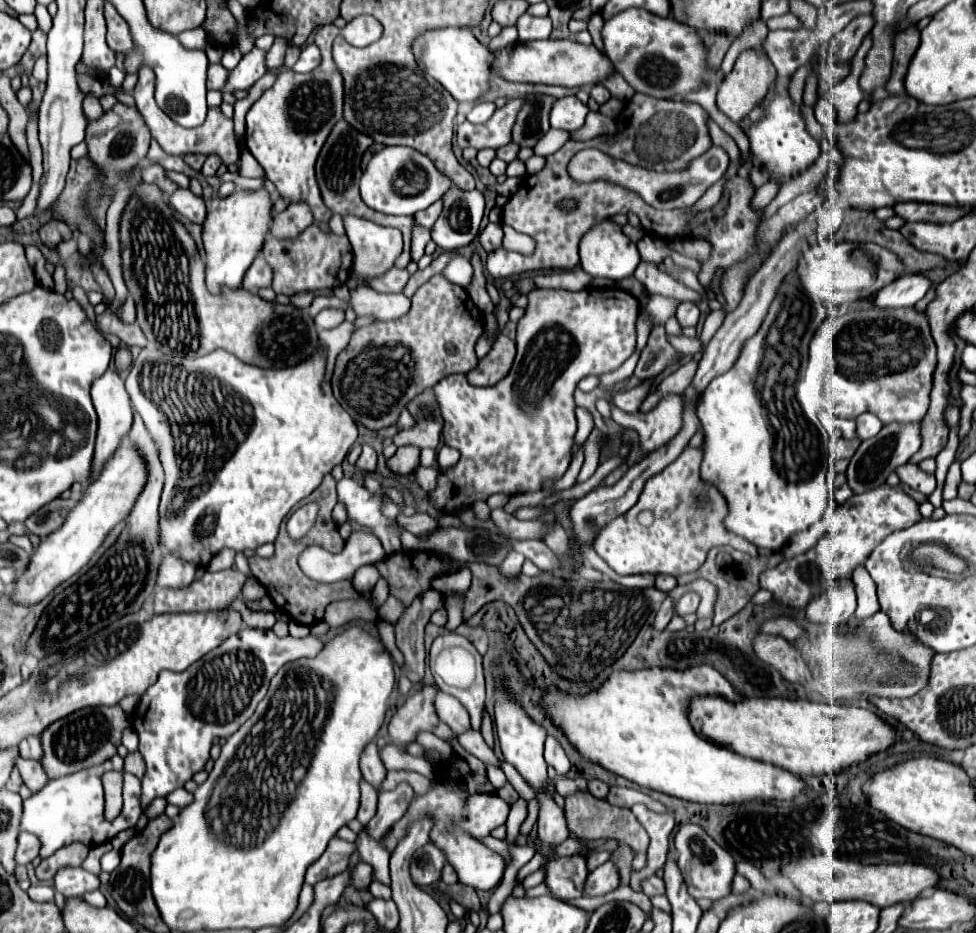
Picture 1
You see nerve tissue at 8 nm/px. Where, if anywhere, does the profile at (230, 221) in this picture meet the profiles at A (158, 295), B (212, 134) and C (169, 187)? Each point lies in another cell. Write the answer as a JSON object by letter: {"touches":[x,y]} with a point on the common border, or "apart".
{"A":{"touches":[220,287]},"B":"apart","C":"apart"}

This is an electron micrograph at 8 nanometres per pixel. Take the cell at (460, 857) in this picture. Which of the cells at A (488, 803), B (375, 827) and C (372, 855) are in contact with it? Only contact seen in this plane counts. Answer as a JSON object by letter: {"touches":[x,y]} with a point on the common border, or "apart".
{"A":{"touches":[466,820]},"B":{"touches":[399,818]},"C":{"touches":[384,847]}}

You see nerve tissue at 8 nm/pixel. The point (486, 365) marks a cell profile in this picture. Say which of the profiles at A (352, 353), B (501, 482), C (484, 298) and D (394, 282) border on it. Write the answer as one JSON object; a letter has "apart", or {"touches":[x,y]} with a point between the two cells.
{"A":{"touches":[473,368]},"B":{"touches":[501,378]},"C":"apart","D":"apart"}

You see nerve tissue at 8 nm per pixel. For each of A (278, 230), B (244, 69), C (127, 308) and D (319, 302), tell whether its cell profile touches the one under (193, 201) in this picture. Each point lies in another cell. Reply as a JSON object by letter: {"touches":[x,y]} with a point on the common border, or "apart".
{"A":"apart","B":"apart","C":"apart","D":"apart"}

